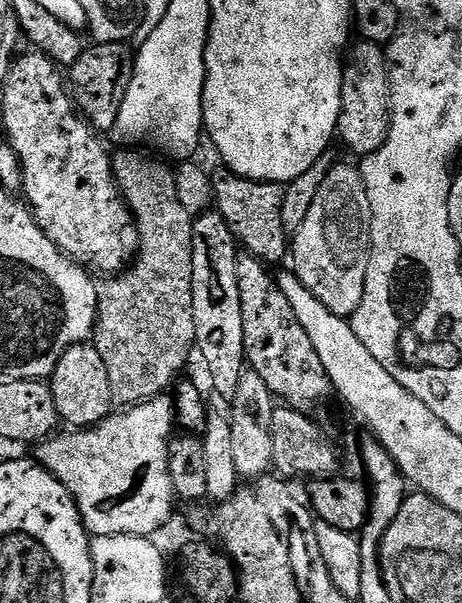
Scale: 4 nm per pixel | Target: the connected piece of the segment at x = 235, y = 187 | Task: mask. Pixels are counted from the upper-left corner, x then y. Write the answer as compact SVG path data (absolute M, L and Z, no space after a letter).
M219 167L211 173L211 186L215 192L214 208L229 223L236 242L243 245L250 256L274 267L289 257L289 234L281 223L281 206L285 204L285 188L277 181L254 181L237 175L232 169Z

